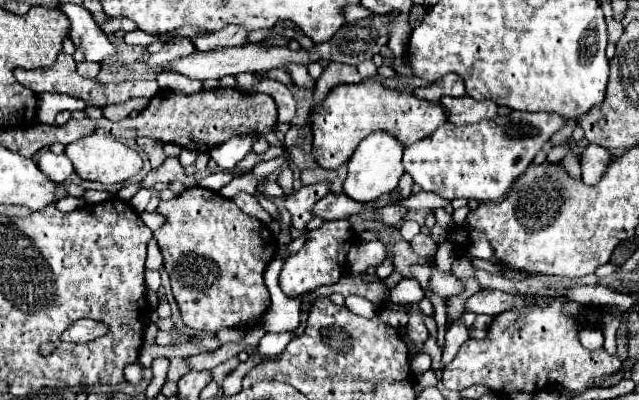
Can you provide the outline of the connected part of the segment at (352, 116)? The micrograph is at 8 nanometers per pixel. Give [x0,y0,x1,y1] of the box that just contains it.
[311,77,447,169]

